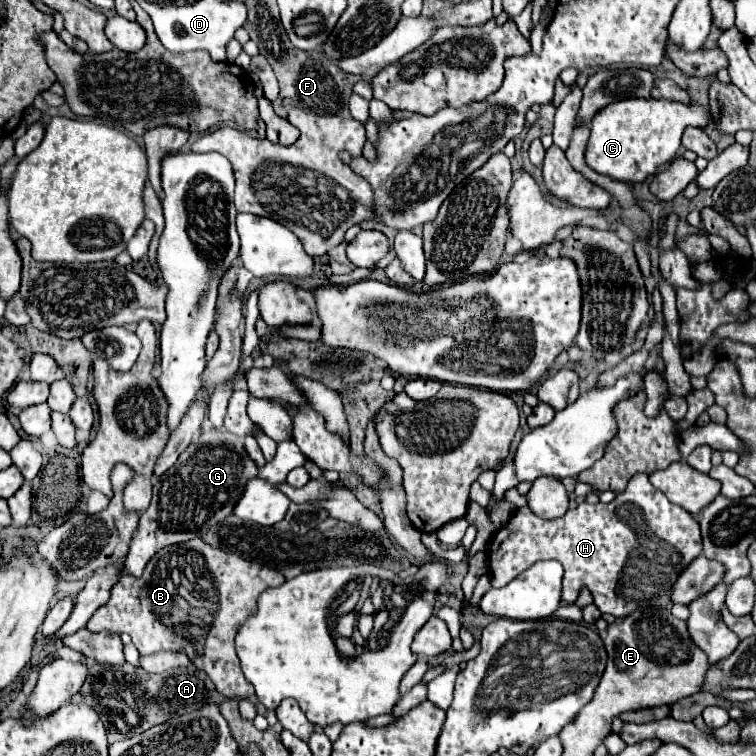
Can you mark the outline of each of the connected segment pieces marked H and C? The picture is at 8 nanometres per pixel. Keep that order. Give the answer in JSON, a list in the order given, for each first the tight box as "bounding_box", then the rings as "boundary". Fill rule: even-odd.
[{"bounding_box":[488,474,702,618],"boundary":[[[634,474],[628,482],[628,488],[618,494],[610,504],[588,504],[582,502],[576,508],[568,510],[564,516],[554,520],[544,520],[532,514],[528,506],[518,508],[510,522],[502,526],[488,544],[488,564],[490,564],[490,580],[494,588],[506,586],[518,574],[528,570],[532,564],[540,560],[558,560],[564,566],[562,580],[562,598],[566,602],[574,602],[582,586],[588,586],[594,598],[596,608],[604,614],[612,614],[616,618],[626,618],[630,612],[638,608],[670,608],[670,588],[674,588],[674,580],[686,566],[702,554],[702,536],[700,526],[690,512],[682,506],[672,504],[662,492],[658,492],[646,474]]]},{"bounding_box":[586,98,708,182],"boundary":[[[630,98],[608,104],[590,122],[586,164],[598,174],[620,182],[644,182],[674,158],[686,126],[706,126],[706,122],[708,114],[696,104],[684,106],[680,102],[654,98]]]}]

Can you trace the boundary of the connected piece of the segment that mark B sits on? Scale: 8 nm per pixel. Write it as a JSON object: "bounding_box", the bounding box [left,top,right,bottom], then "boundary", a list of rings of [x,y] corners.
{"bounding_box":[86,538,284,698],"boundary":[[[194,538],[162,548],[140,578],[122,576],[110,590],[110,600],[94,612],[86,628],[90,632],[130,634],[140,656],[162,650],[184,652],[210,676],[222,696],[250,698],[254,688],[240,670],[234,638],[238,628],[254,616],[260,592],[284,582],[278,570],[222,552],[202,538]]]}

